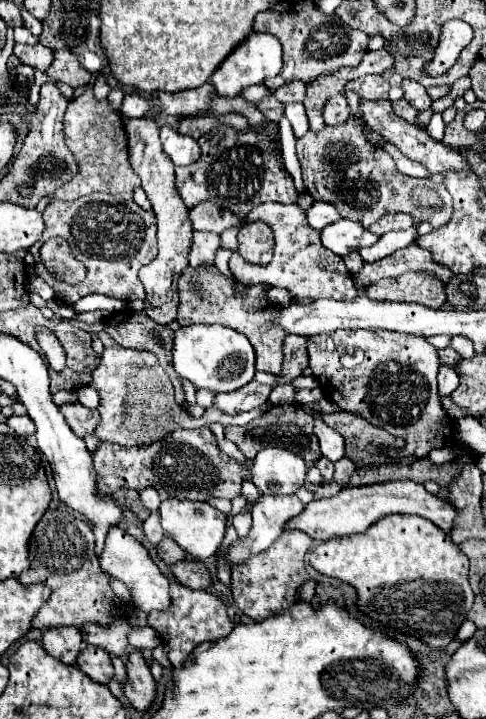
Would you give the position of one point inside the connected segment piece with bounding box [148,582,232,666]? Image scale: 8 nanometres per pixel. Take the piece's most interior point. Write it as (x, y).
(195, 615)

